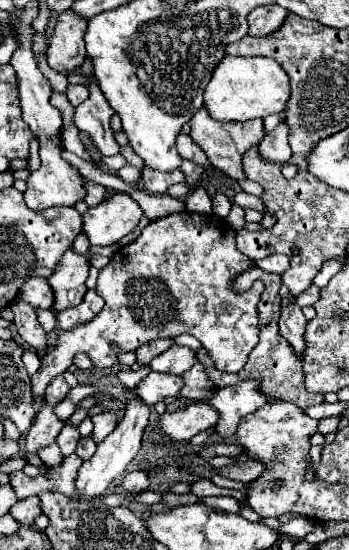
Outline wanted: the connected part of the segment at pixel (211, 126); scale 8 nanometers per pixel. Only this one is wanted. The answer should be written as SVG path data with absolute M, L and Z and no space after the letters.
M199 109L199 113L195 113L195 117L191 119L191 139L207 153L209 161L213 167L217 167L219 171L227 173L233 179L243 179L243 169L241 169L241 159L243 153L255 145L261 143L261 139L265 137L265 127L263 127L263 119L253 119L247 123L219 123L219 121L211 121L211 117L207 117L207 109Z

